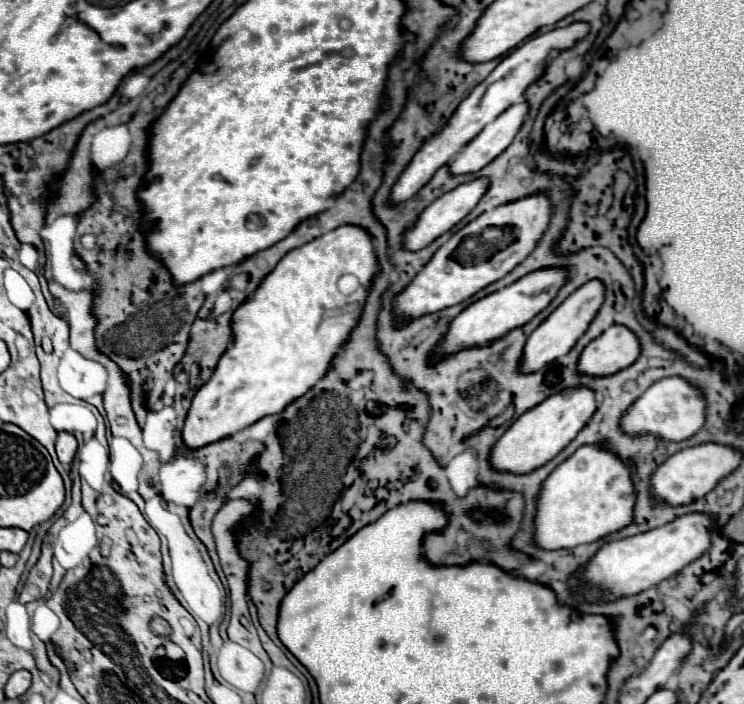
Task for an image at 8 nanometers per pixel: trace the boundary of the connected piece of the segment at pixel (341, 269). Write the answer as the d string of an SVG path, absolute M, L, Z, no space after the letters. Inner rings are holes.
M355 225L337 227L289 251L263 279L255 293L245 299L245 303L241 303L241 307L237 307L237 311L233 313L233 341L221 355L211 379L199 387L191 401L183 427L185 447L195 451L219 439L231 437L267 415L281 413L293 399L301 397L309 387L313 387L313 383L317 383L327 373L331 359L339 353L339 347L347 341L351 329L355 327L367 297L367 285L371 283L371 277L375 273L377 259L373 241L365 229ZM343 275L353 275L359 281L355 293L345 295L339 291L337 283Z

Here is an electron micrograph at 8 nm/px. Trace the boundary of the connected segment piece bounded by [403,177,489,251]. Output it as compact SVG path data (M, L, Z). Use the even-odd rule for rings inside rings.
M477 177L475 181L467 183L467 185L459 185L457 189L445 193L443 197L435 199L429 207L425 207L421 211L421 215L415 219L415 223L403 231L403 249L405 251L419 251L421 247L427 247L429 243L433 243L433 239L437 239L439 235L443 235L445 231L453 229L467 213L471 213L471 209L477 205L477 201L483 197L483 193L487 191L489 181L485 177Z

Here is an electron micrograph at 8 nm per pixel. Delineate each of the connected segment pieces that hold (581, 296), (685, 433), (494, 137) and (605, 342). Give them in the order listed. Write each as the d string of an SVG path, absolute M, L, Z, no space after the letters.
M593 279L589 283L585 283L583 287L579 287L575 293L571 293L529 337L527 343L523 347L523 355L521 355L521 363L519 363L519 371L529 375L529 373L537 373L541 369L545 369L547 365L551 365L553 361L557 361L559 357L567 355L571 351L571 347L577 343L577 339L587 331L589 323L593 321L593 317L597 315L601 303L603 303L603 295L605 295L605 287L601 281Z
M667 377L653 383L621 417L621 431L631 437L653 435L661 441L685 441L705 423L705 401L699 389L681 377Z
M525 101L511 105L507 111L503 111L489 127L485 127L471 143L467 143L455 159L449 163L451 175L471 175L481 171L487 163L491 163L517 135L525 115L529 111L529 105Z
M613 325L593 339L577 361L577 375L603 377L629 367L639 357L637 337L623 325Z

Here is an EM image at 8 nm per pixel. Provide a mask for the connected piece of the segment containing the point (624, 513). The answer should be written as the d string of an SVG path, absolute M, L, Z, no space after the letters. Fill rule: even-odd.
M583 445L541 485L535 513L533 545L557 551L593 543L627 527L633 519L633 481L629 465L607 447Z

